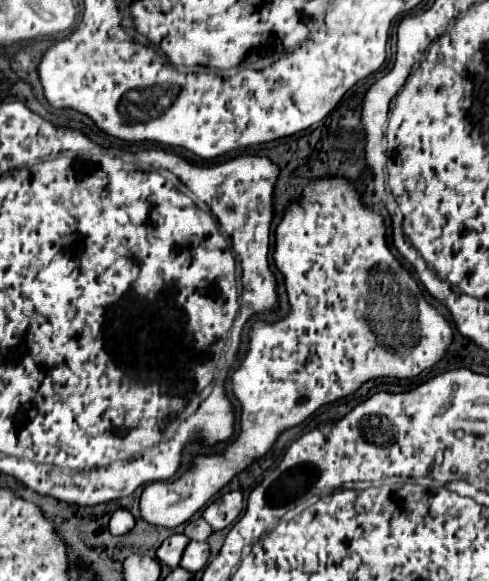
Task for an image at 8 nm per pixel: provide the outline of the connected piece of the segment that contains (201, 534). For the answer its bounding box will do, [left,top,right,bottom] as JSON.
[183,517,213,541]

